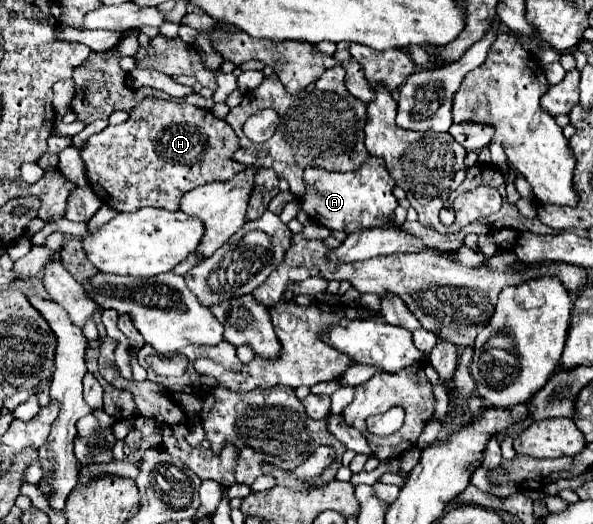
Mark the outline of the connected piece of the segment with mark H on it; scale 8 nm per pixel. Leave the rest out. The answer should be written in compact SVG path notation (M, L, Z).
M148 96L138 106L146 104L152 106L148 116L134 116L138 110L132 110L124 124L106 126L102 132L90 136L86 146L80 150L94 194L110 208L116 208L118 212L134 212L142 206L178 210L182 196L192 188L214 180L230 180L234 174L246 170L242 162L234 160L234 154L240 148L240 140L226 120L216 118L210 110L202 110L186 102L176 104Z

